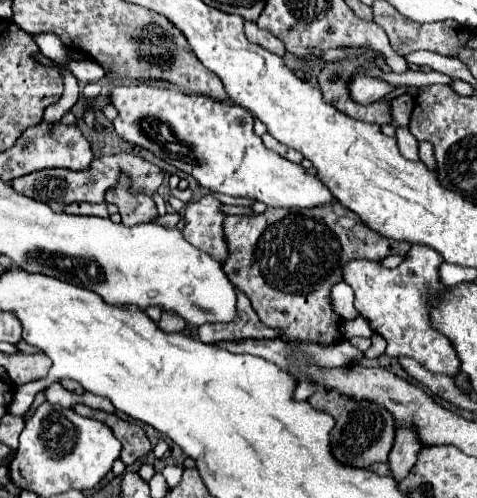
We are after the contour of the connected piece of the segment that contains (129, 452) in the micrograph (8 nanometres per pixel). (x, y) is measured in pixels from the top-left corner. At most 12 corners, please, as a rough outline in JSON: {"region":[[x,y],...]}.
{"region":[[84,404],[74,410],[108,424],[122,442],[122,462],[134,464],[150,452],[138,422],[92,410]]}

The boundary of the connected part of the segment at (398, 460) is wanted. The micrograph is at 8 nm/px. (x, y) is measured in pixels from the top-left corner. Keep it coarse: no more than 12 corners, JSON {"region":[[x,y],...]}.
{"region":[[398,428],[390,470],[400,482],[416,464],[422,442],[414,428]]}

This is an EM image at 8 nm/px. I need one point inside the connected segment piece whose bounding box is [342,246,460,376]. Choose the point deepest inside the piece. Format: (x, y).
(397, 301)

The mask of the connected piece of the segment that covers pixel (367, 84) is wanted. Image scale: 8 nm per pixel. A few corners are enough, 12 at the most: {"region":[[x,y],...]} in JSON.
{"region":[[356,74],[350,96],[358,104],[386,98],[392,84],[386,80]]}

